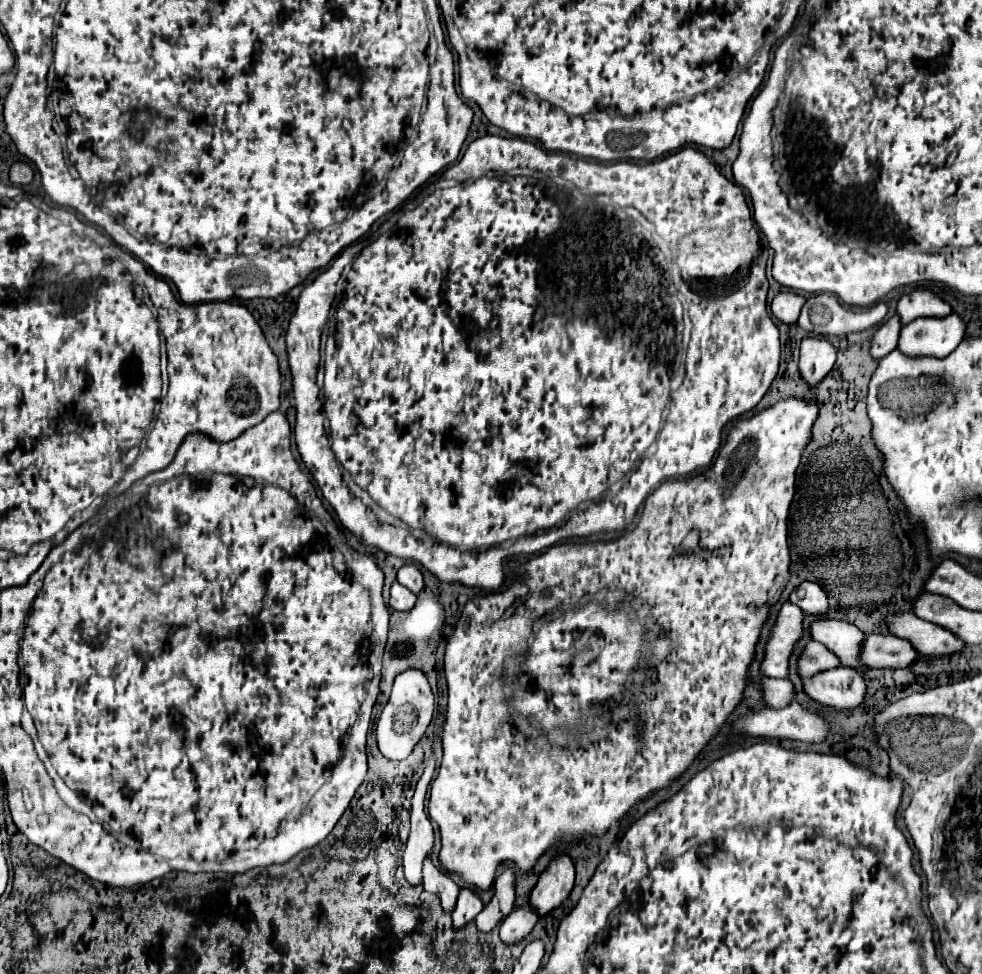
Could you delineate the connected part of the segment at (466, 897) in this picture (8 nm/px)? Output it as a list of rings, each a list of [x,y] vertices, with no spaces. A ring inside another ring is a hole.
[[[462,889],[458,895],[456,909],[452,913],[454,929],[460,929],[460,927],[472,923],[476,919],[476,915],[482,911],[482,907],[484,907],[484,903],[480,901],[480,897],[476,893],[472,893],[470,889]]]

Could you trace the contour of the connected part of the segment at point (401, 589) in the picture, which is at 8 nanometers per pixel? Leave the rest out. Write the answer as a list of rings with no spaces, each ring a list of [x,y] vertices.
[[[396,581],[390,591],[390,607],[396,611],[410,611],[414,603],[416,603],[416,595]]]

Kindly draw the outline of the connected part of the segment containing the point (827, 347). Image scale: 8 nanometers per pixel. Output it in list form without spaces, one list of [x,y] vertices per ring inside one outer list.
[[[806,337],[800,343],[800,375],[808,385],[818,385],[834,367],[836,349],[826,339]]]

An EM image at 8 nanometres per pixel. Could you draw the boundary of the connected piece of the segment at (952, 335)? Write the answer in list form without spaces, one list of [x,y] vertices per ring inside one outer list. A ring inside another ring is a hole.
[[[950,313],[942,319],[920,317],[904,325],[900,331],[898,347],[908,355],[946,357],[964,339],[964,321],[960,315]]]

